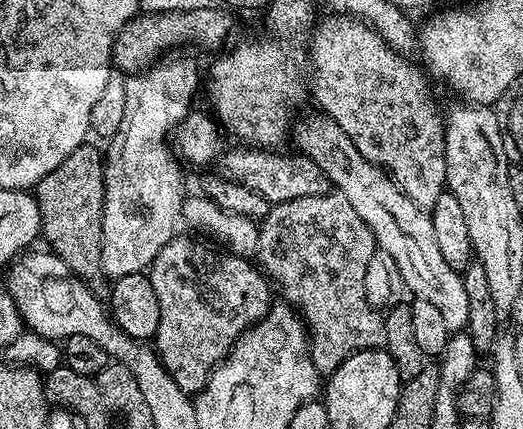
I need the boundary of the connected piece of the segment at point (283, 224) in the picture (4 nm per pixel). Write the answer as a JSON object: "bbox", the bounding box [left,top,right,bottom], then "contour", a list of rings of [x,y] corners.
{"bbox":[257,190,387,374],"contour":[[[334,190],[325,194],[317,194],[309,198],[293,198],[289,202],[281,202],[280,204],[272,204],[268,207],[266,216],[262,217],[259,224],[259,250],[257,253],[257,264],[260,269],[272,281],[279,280],[279,284],[283,287],[286,303],[291,306],[297,306],[297,311],[309,333],[309,347],[311,349],[311,357],[313,358],[313,366],[320,374],[330,374],[337,370],[337,366],[341,366],[341,362],[345,362],[345,358],[349,358],[353,354],[357,354],[361,350],[369,350],[370,348],[383,348],[387,343],[385,338],[385,316],[380,309],[372,306],[365,298],[365,269],[369,266],[369,258],[373,258],[373,254],[377,250],[375,236],[369,230],[369,226],[365,226],[365,222],[361,222],[361,214],[357,214],[357,210],[353,210],[353,206],[349,203],[349,198],[345,198]]]}

